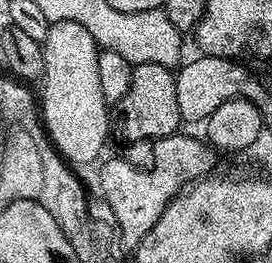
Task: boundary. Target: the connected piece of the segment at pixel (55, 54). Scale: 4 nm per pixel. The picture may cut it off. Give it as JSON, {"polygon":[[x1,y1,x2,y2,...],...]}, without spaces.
{"polygon":[[72,20,51,24,41,43,44,54,41,120,46,134,66,161,87,164,102,152,107,142,107,128,109,132,109,103,102,96,97,70,101,49,93,34]]}

